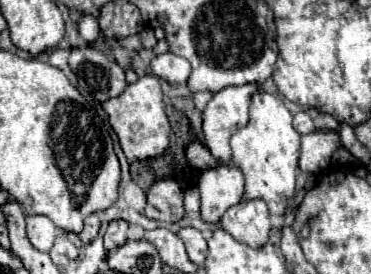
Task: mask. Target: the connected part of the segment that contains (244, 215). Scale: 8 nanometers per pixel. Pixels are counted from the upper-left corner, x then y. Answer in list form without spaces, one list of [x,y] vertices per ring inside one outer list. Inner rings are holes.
[[[242,199],[238,205],[230,207],[220,219],[222,229],[230,233],[236,241],[246,243],[254,249],[266,245],[268,233],[272,229],[266,203],[262,199]]]

